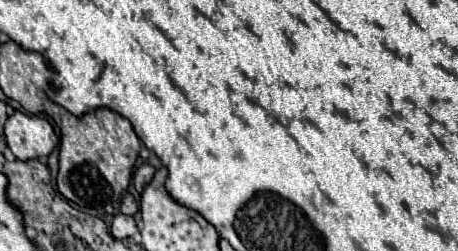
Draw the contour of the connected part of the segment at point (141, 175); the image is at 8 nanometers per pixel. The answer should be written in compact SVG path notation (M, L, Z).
M142 164L142 166L134 172L134 188L136 188L138 192L142 192L142 188L152 180L152 176L154 176L154 166Z

